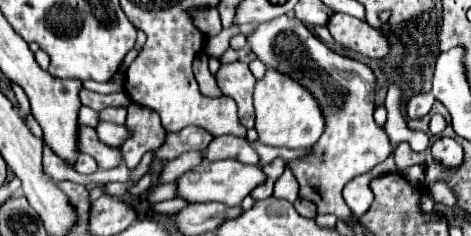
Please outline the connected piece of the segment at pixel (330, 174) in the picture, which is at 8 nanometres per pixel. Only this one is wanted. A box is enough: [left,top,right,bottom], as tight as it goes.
[247,16,389,220]

